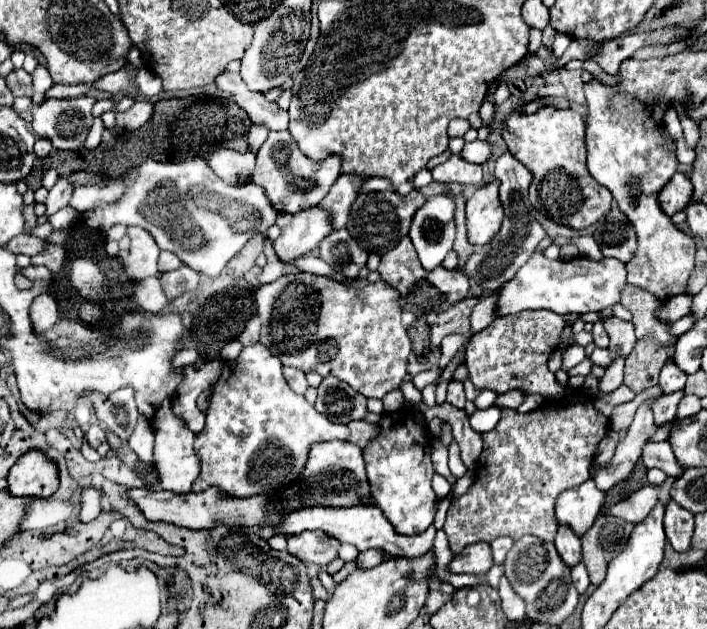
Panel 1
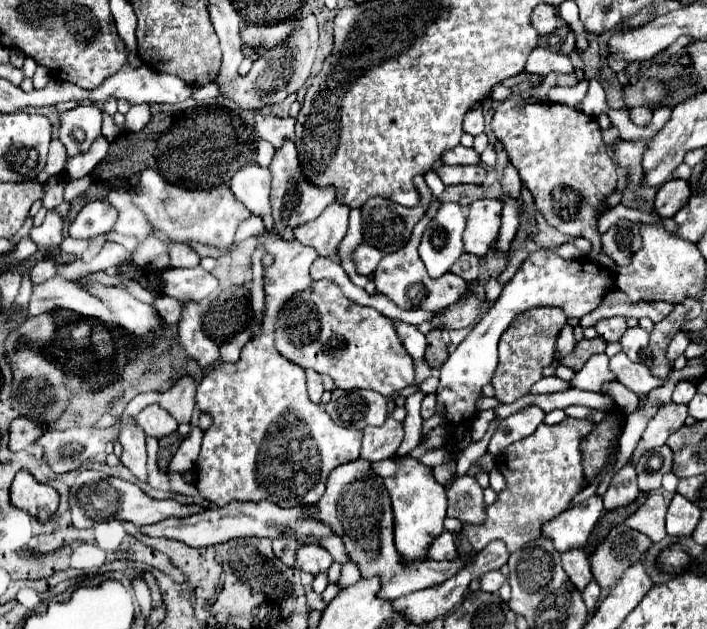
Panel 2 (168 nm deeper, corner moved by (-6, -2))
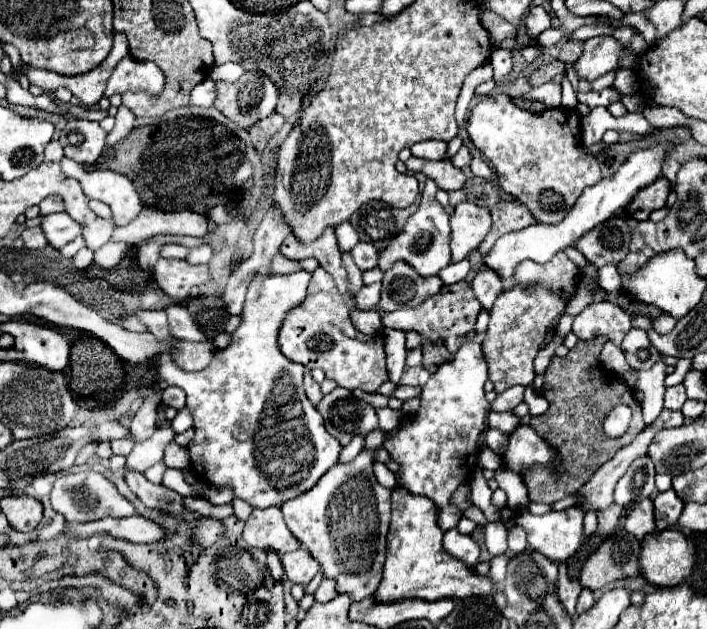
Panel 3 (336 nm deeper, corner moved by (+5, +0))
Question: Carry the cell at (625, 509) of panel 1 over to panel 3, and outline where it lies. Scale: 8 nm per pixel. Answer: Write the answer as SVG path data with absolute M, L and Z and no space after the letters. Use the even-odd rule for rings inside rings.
M644 499L638 505L634 505L634 509L626 517L624 527L626 527L628 533L632 533L640 541L648 533L656 531L656 525L654 525L654 505L652 505L652 501L650 499Z

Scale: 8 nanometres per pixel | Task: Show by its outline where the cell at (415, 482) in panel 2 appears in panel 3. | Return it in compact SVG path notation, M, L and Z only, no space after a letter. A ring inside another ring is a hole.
M404 489L392 491L392 523L386 543L386 565L380 587L374 593L376 603L394 603L402 599L466 599L472 595L494 595L498 587L490 577L480 577L464 561L452 557L442 547L444 531L436 525L436 509L426 497L412 497Z

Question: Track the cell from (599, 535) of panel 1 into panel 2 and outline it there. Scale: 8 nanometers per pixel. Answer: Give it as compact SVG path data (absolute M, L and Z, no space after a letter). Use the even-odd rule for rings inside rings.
M617 525L609 531L609 535L603 539L601 545L591 555L591 573L593 579L603 587L613 587L623 571L635 563L649 547L651 539L647 535L627 527Z

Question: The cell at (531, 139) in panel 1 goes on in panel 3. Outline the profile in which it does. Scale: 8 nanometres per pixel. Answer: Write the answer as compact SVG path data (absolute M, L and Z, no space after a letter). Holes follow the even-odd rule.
M494 95L480 99L470 117L468 117L468 135L474 143L474 147L492 163L500 189L518 199L522 205L528 207L528 211L536 217L540 223L556 223L562 221L580 193L596 185L602 175L600 175L600 165L594 155L586 153L582 147L582 137L580 137L580 115L574 109L548 109L544 113L530 113L512 103L508 95Z

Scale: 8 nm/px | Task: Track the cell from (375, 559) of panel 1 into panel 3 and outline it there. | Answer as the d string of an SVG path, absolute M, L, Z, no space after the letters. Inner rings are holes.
M322 579L320 587L314 593L314 599L320 601L320 603L326 603L326 601L332 601L336 595L338 595L336 585L332 585L332 581L328 581L328 579Z

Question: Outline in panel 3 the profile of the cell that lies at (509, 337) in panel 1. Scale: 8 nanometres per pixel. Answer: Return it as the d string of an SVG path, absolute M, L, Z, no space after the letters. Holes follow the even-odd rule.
M516 285L504 289L496 297L490 311L490 325L482 341L484 359L488 363L488 379L494 383L496 393L502 393L504 389L514 385L526 387L534 381L534 357L544 343L554 319L564 313L564 307L564 297L542 285Z

